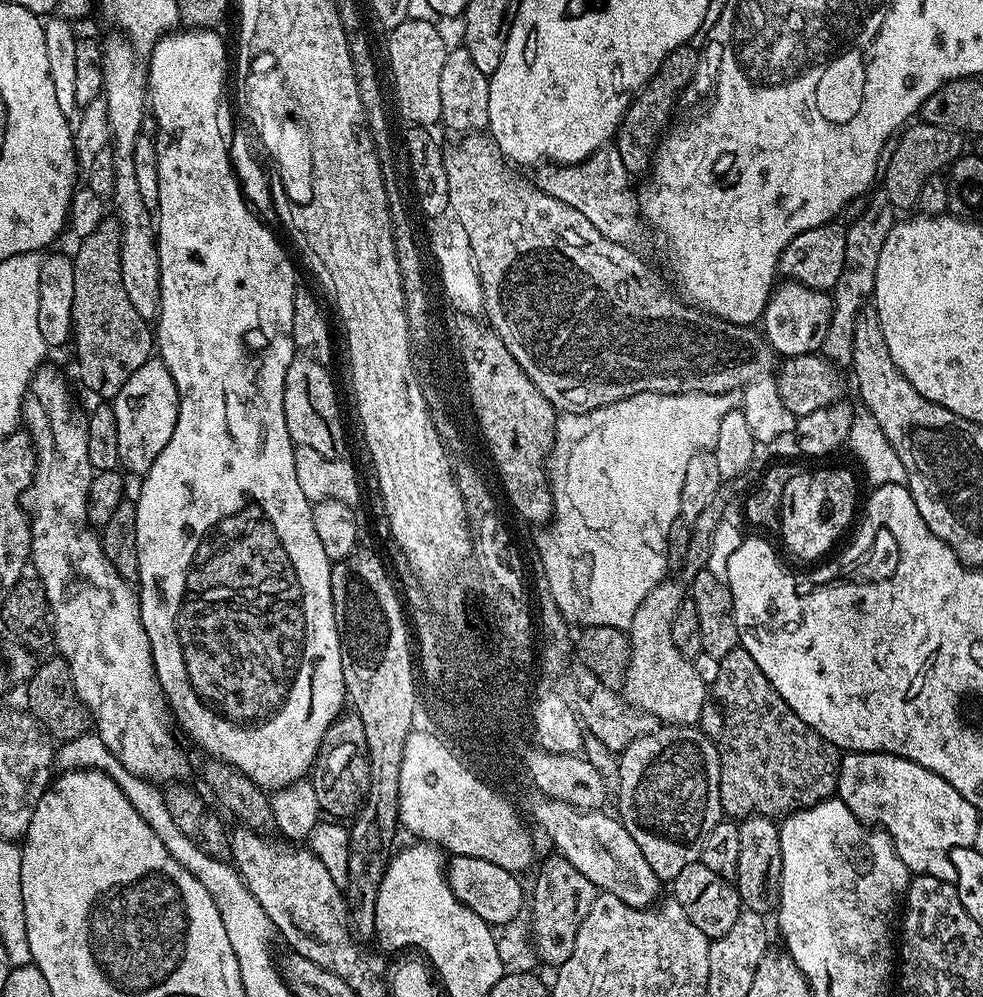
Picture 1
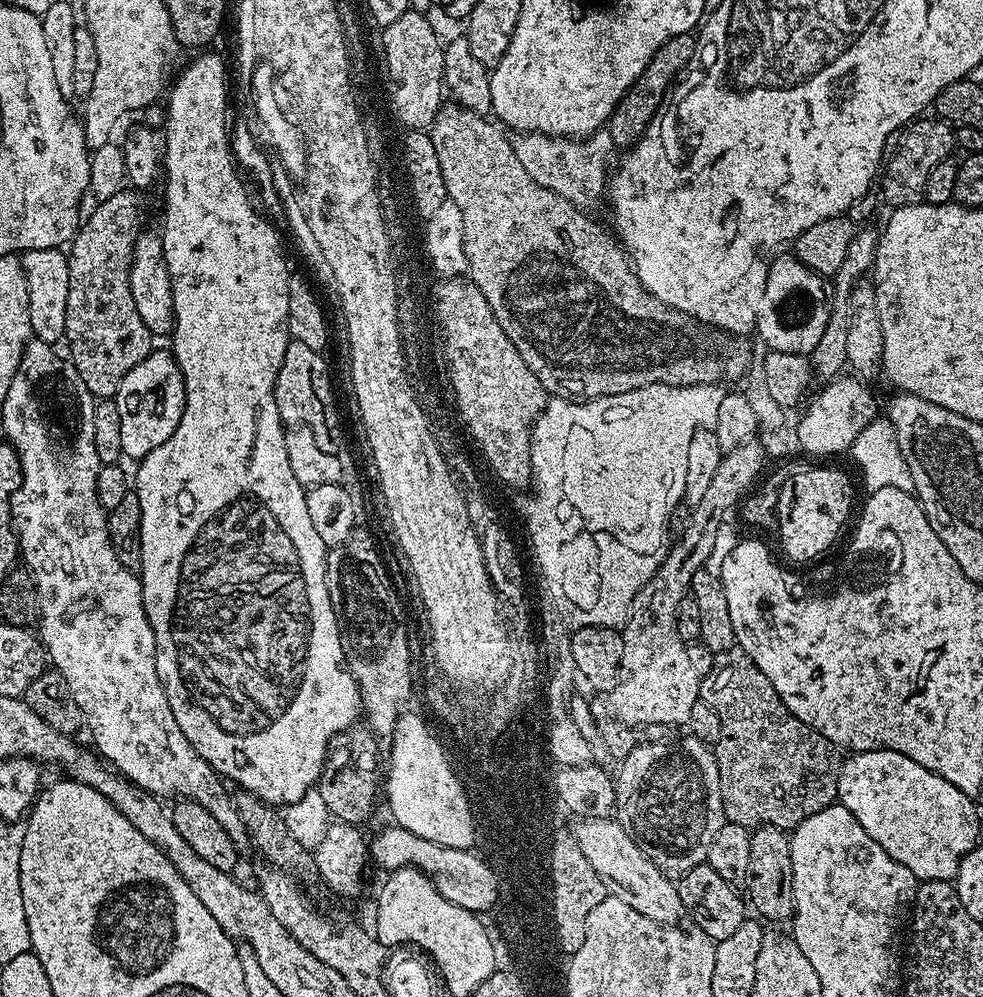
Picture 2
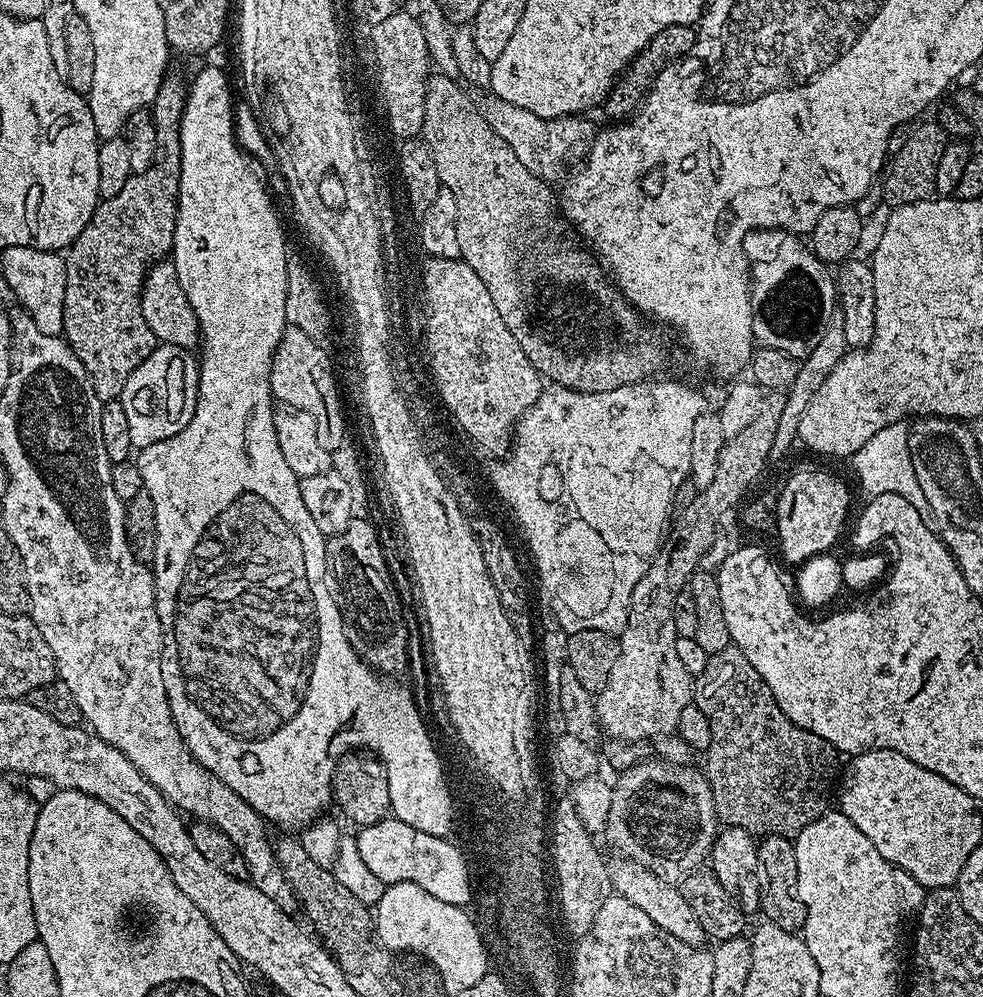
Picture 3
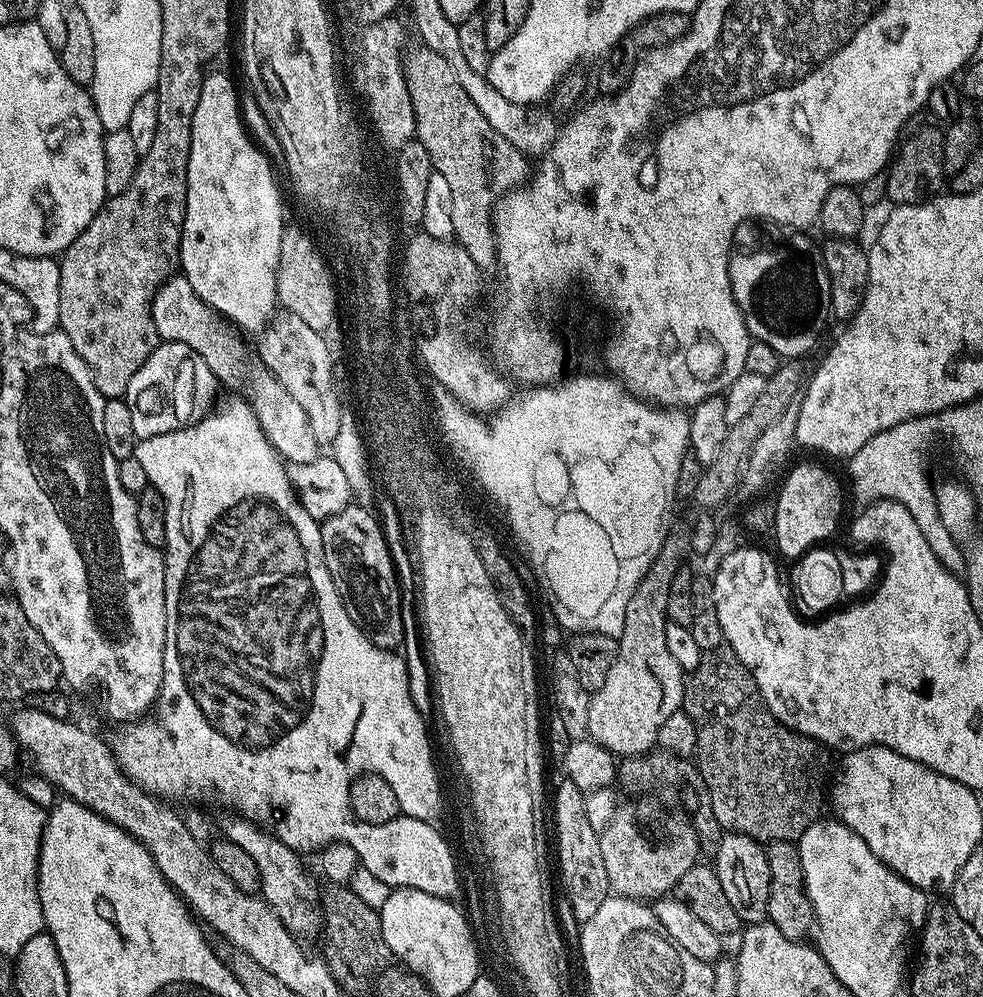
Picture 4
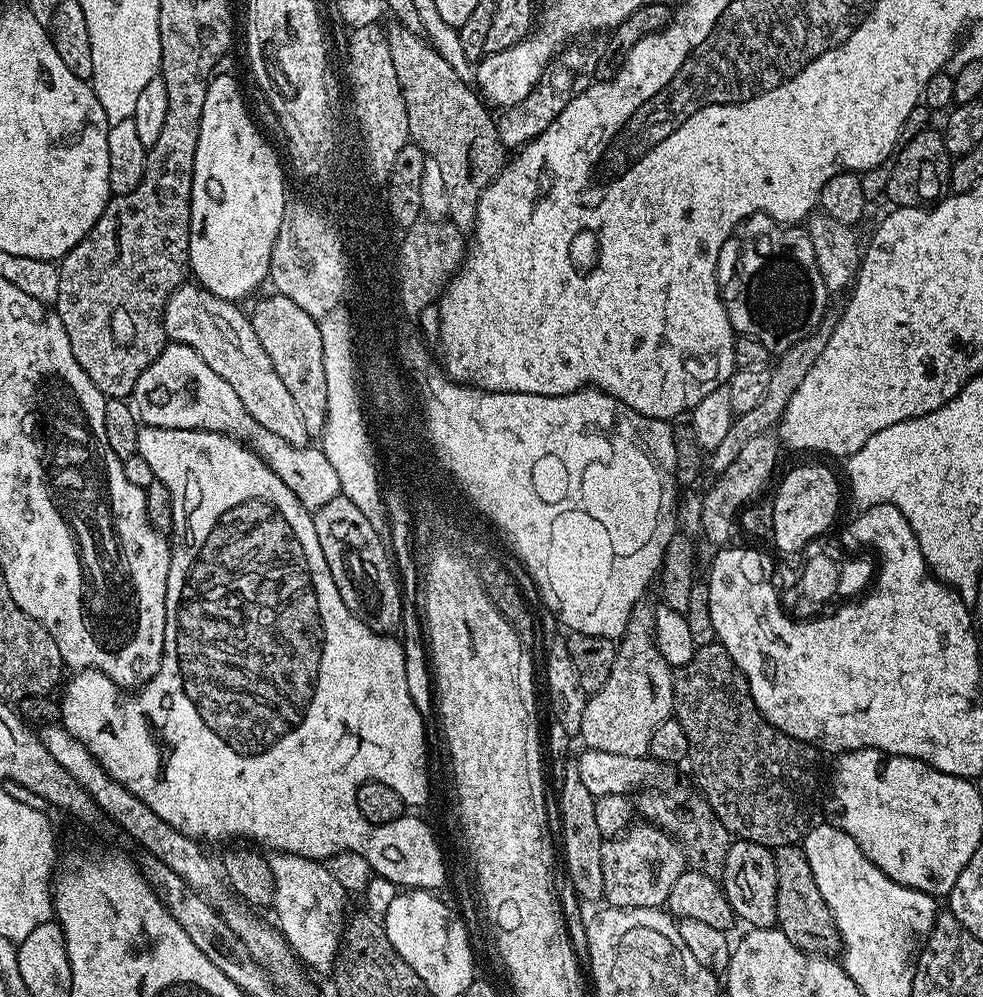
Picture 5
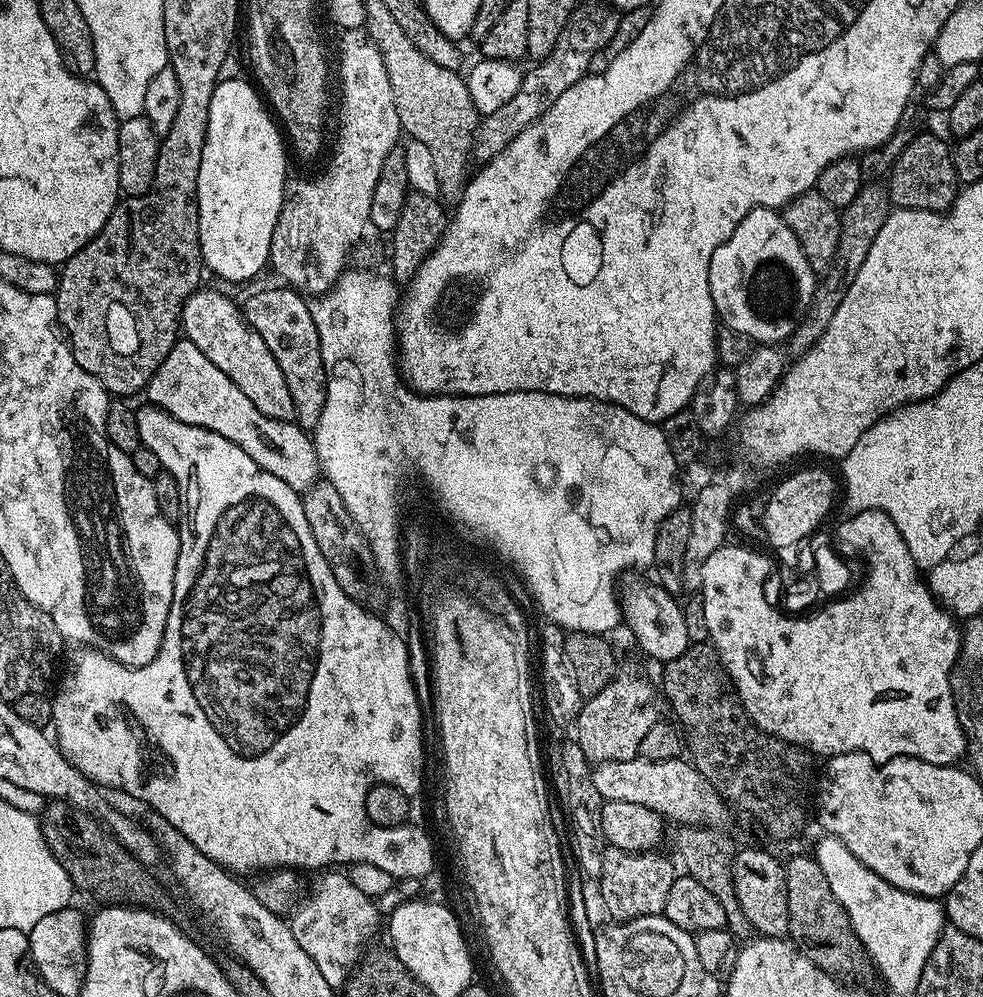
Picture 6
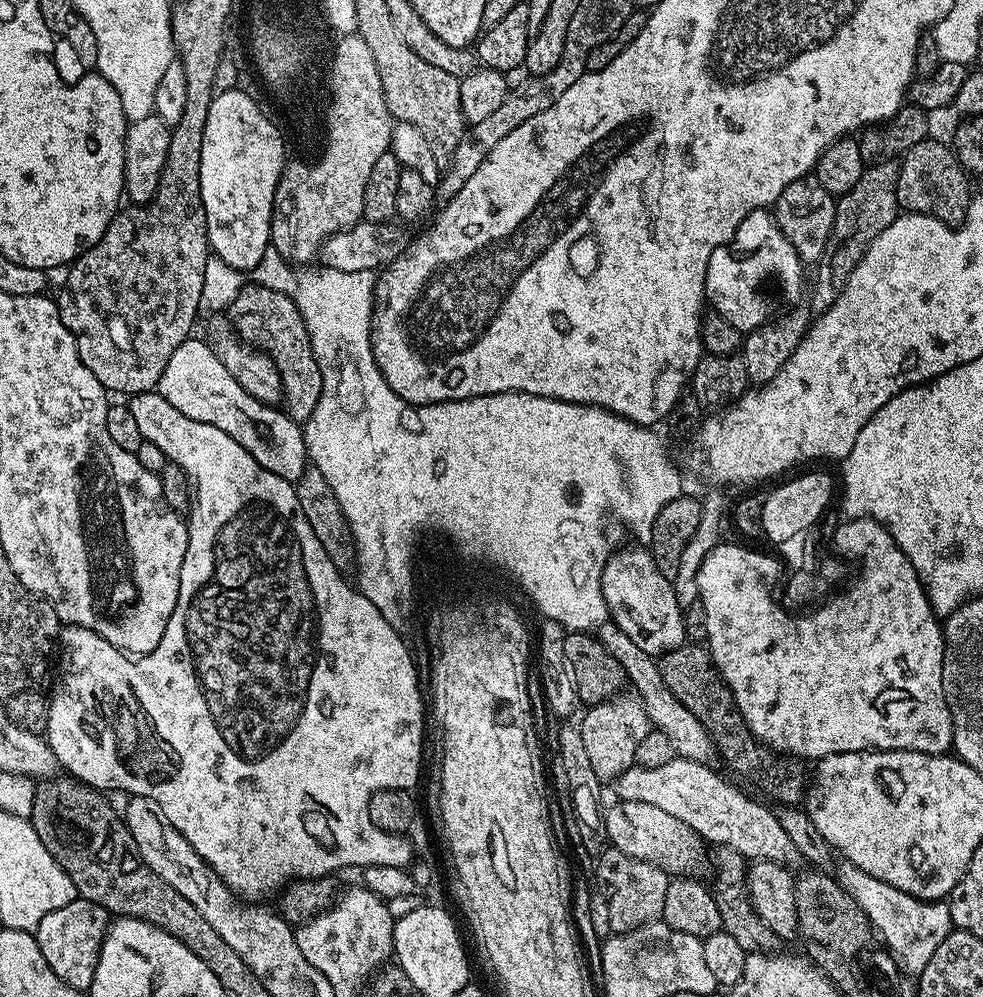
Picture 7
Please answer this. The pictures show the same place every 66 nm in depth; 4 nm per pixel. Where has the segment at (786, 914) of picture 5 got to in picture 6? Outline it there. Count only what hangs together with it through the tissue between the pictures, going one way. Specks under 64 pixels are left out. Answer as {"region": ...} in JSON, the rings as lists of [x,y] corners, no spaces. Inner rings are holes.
{"region":[[[815,855],[792,856],[784,864],[784,881],[788,895],[788,936],[810,962],[837,978],[852,976],[866,965],[866,953],[858,934],[850,926],[846,910],[834,898],[822,866]]]}

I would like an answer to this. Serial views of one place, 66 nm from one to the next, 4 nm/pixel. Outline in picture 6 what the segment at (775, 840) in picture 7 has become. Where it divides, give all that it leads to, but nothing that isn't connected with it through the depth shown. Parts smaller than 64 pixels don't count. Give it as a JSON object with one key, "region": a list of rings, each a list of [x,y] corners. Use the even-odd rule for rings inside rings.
{"region":[[[687,759],[679,760],[602,760],[593,767],[594,790],[603,800],[634,802],[659,813],[677,825],[720,826],[724,823],[724,799],[710,786],[701,772]]]}

